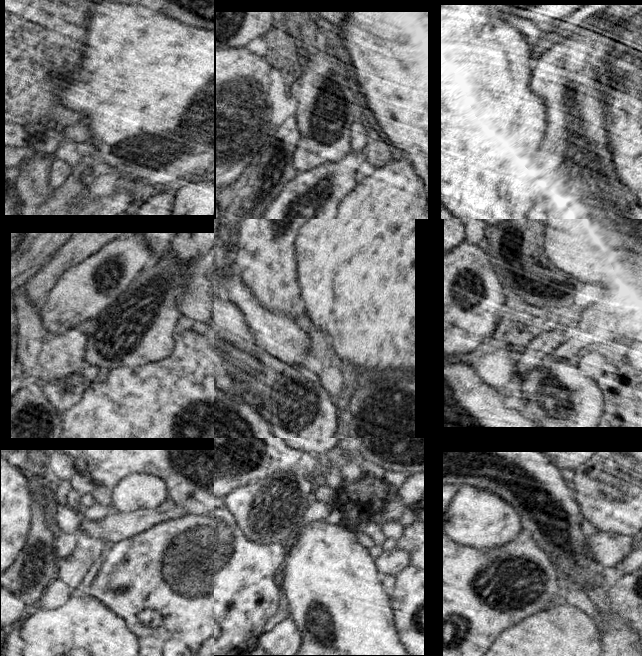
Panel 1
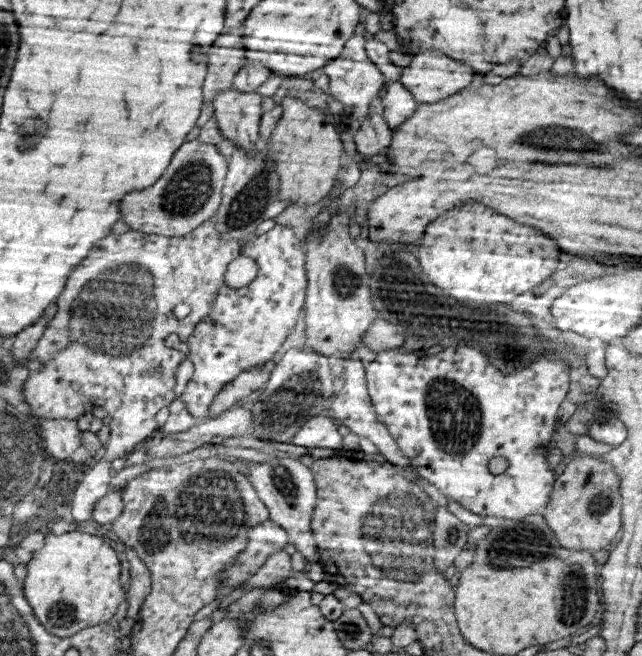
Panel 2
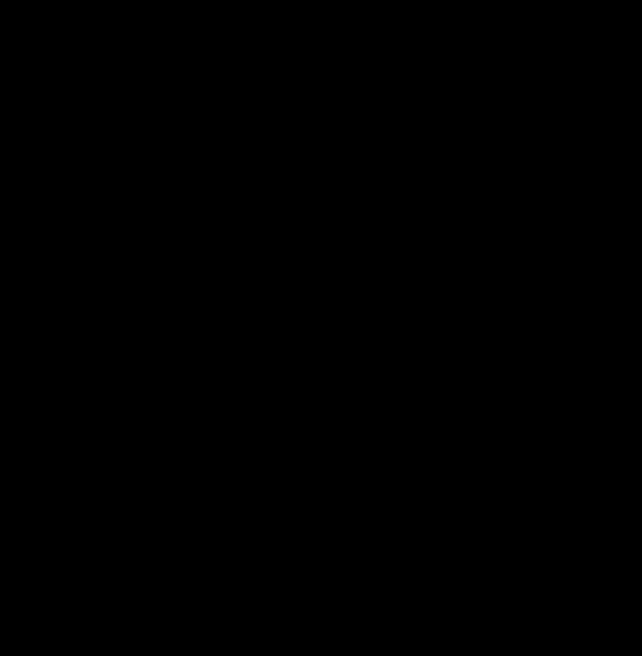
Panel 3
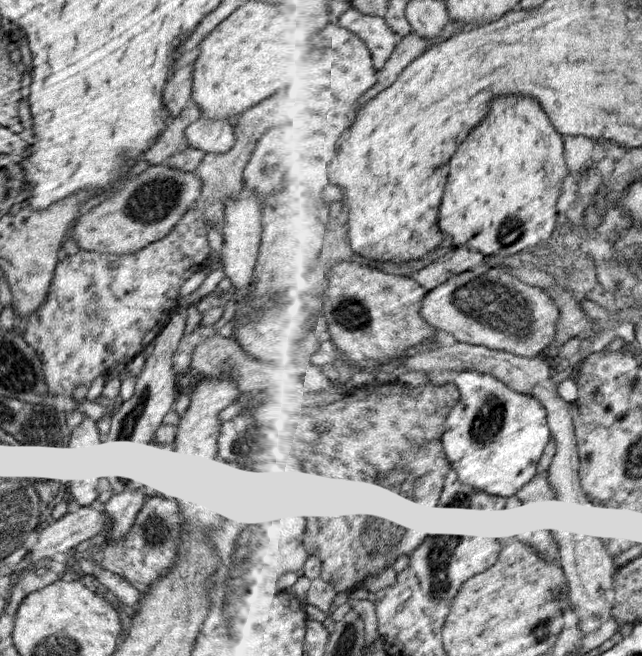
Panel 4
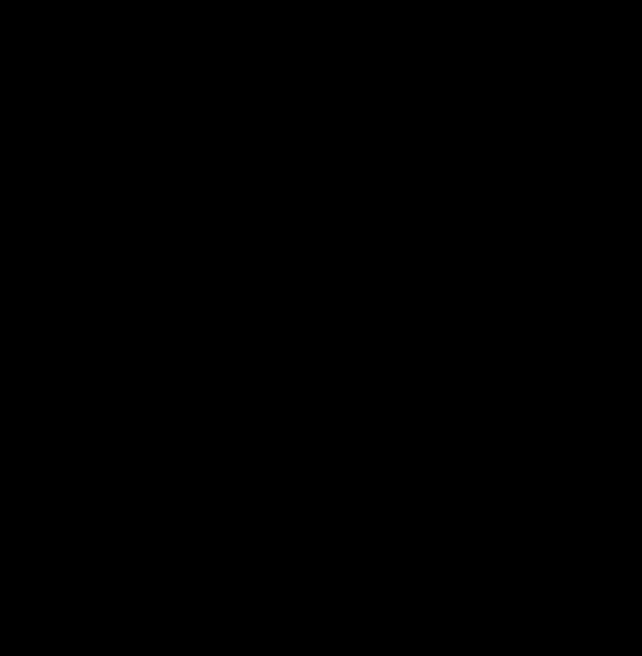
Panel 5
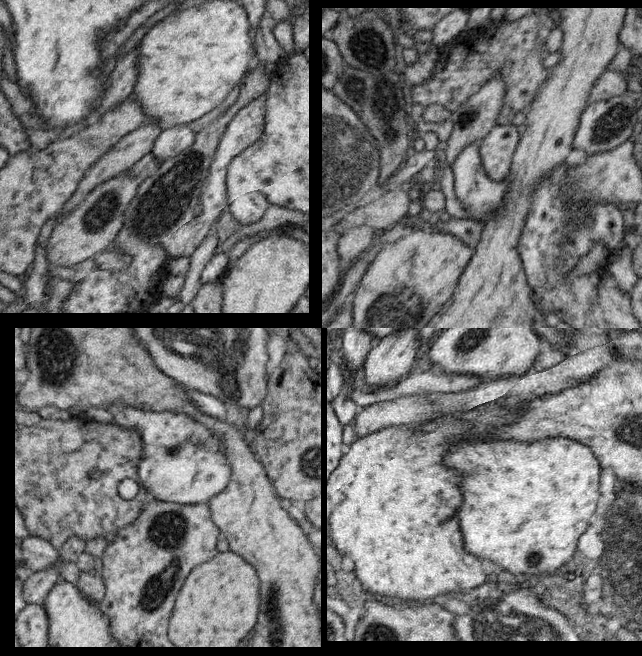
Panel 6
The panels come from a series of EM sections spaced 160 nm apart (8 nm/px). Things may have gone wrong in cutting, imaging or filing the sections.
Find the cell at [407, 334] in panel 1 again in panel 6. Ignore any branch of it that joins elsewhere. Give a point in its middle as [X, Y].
[385, 490]

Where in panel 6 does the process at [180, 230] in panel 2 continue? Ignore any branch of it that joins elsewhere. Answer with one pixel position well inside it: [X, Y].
[90, 229]

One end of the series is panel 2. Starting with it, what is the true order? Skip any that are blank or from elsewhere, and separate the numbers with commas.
2, 4, 6, 1

